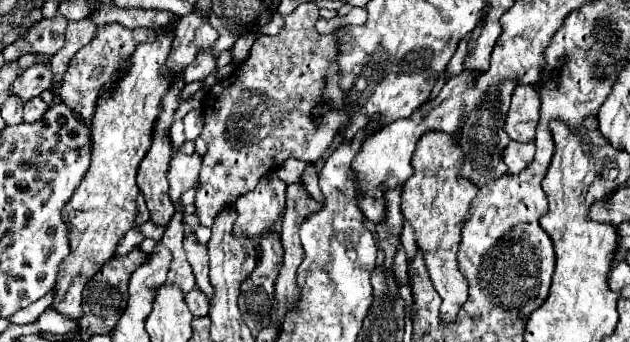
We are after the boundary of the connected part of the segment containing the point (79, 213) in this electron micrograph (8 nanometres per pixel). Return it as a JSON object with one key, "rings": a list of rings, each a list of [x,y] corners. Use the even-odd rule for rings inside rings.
{"rings":[[[170,26],[158,28],[156,42],[140,44],[130,58],[128,74],[116,84],[116,90],[102,94],[98,110],[90,122],[92,158],[86,176],[76,188],[74,196],[64,206],[64,222],[70,230],[70,254],[60,264],[58,278],[54,282],[54,308],[58,314],[78,320],[82,316],[82,290],[88,278],[100,270],[100,266],[114,256],[118,240],[134,228],[136,218],[136,172],[152,144],[152,130],[156,116],[160,114],[160,98],[170,90],[176,74],[160,74],[172,46],[174,32]]]}

